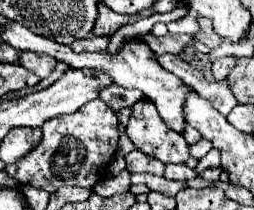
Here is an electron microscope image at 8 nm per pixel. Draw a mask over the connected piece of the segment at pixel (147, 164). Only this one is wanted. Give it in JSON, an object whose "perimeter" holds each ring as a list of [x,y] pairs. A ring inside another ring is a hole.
{"perimeter":[[[132,150],[130,154],[126,154],[126,170],[132,174],[134,172],[148,172],[148,174],[162,176],[164,168],[166,168],[166,164],[162,164],[156,158],[150,158],[146,154],[138,154],[138,150]]]}

